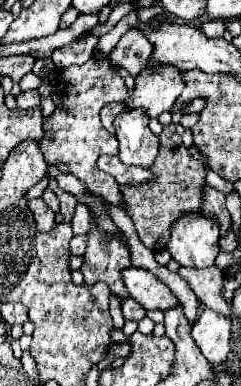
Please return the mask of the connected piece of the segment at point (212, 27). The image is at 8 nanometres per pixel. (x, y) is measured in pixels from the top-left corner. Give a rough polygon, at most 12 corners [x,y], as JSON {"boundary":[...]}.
{"boundary":[[208,20],[200,30],[209,38],[222,37],[225,22]]}

